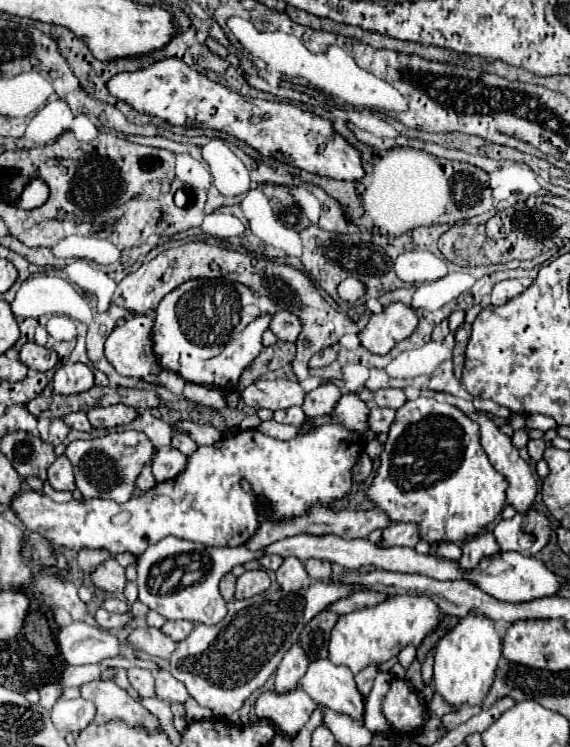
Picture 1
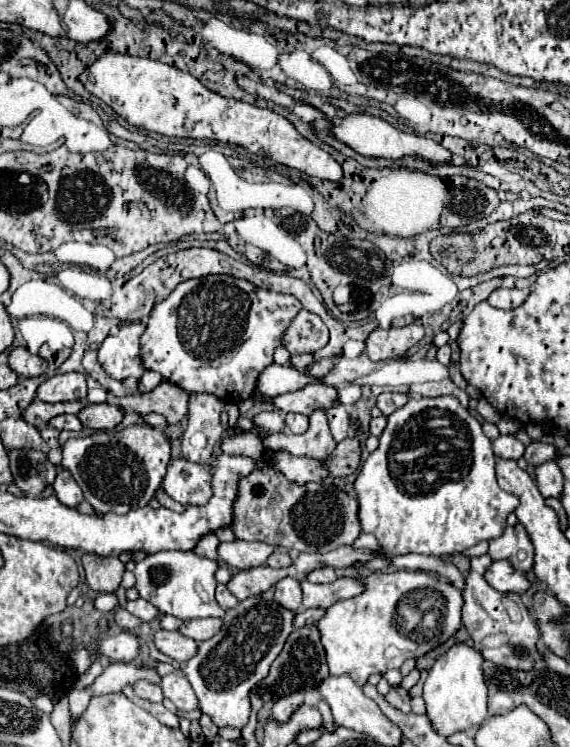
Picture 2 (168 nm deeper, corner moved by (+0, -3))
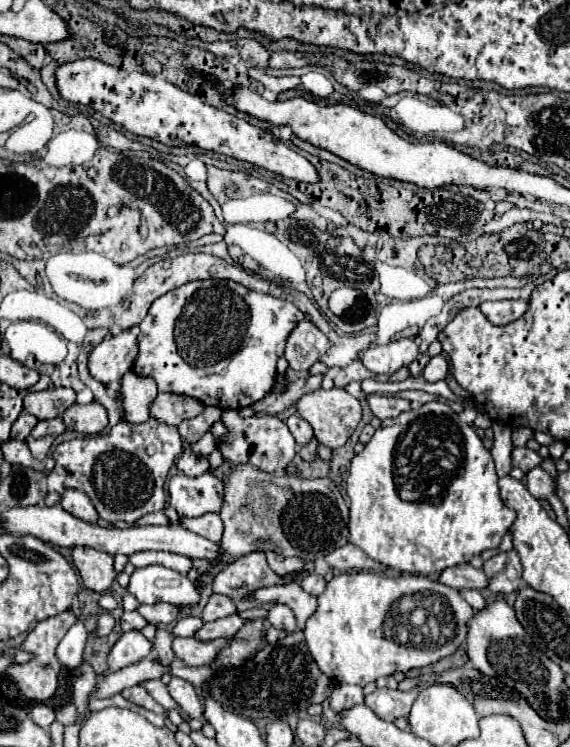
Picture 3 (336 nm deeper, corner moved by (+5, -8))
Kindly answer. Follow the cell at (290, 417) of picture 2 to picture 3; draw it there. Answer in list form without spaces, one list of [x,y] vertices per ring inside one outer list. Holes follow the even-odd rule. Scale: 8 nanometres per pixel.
[[[290,416],[290,418],[286,420],[286,424],[288,424],[288,430],[292,432],[292,436],[296,438],[296,444],[298,444],[298,446],[304,446],[304,444],[314,436],[312,426],[310,426],[306,420],[302,420],[300,416]]]

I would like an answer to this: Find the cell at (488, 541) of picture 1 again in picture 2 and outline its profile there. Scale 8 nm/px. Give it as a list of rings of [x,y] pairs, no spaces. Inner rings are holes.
[[[489,555],[471,559],[471,571],[467,575],[467,587],[463,591],[463,625],[473,639],[473,647],[483,655],[485,661],[515,671],[531,671],[535,669],[537,661],[543,661],[543,653],[539,653],[537,649],[537,623],[533,623],[527,607],[517,593],[499,593],[483,579],[489,563]]]

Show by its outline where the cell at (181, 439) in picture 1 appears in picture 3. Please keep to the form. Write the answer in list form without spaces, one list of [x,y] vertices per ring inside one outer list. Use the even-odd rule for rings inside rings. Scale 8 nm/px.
[[[184,448],[182,456],[176,462],[178,470],[184,472],[186,476],[200,476],[204,472],[210,470],[210,462],[206,456],[198,456],[196,452],[192,452],[192,448]]]

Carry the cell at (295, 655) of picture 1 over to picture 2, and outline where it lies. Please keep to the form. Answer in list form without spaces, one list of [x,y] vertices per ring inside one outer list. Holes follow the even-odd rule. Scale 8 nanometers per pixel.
[[[297,691],[297,693],[289,695],[289,697],[283,697],[283,699],[279,699],[279,701],[275,703],[271,717],[273,717],[277,723],[287,723],[289,717],[299,709],[301,703],[303,703],[303,691]]]

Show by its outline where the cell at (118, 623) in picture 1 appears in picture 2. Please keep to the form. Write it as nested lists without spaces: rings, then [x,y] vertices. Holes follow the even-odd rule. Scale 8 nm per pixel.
[[[119,607],[119,609],[117,609],[117,613],[115,613],[115,623],[117,623],[121,629],[131,631],[131,629],[135,629],[135,627],[141,623],[141,619],[139,619],[139,617],[135,617],[135,615],[131,615],[127,609]]]

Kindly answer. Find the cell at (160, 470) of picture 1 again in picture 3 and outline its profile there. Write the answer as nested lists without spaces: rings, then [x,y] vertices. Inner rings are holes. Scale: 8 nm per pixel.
[[[178,472],[168,482],[170,506],[174,506],[178,514],[184,514],[188,518],[218,512],[222,508],[222,490],[222,482],[212,472],[204,472],[196,478]]]

